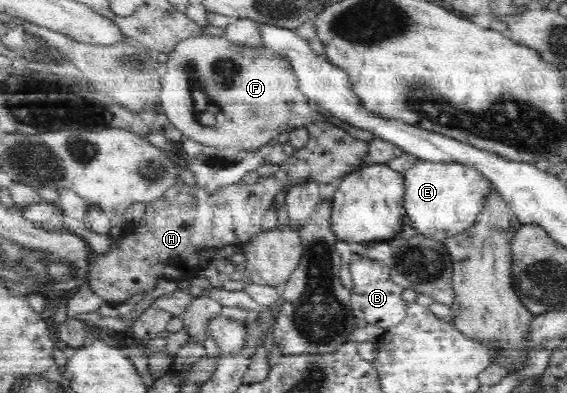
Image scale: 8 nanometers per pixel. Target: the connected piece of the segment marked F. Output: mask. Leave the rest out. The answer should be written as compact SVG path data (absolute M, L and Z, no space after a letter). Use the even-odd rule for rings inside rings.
M204 34L180 41L167 55L168 72L161 79L161 91L159 92L160 110L166 114L168 120L182 132L184 137L201 142L203 145L218 148L234 147L240 150L253 151L264 146L264 144L269 144L272 138L278 137L282 132L294 131L296 128L305 127L310 122L326 118L325 113L313 110L308 99L302 94L290 61L286 57L270 51L264 45L250 48L244 45L236 45L226 39L225 36L217 37ZM190 80L194 80L196 88L204 92L204 94L194 94L194 106L198 106L199 113L207 109L206 96L208 96L212 104L216 104L218 108L224 108L222 112L232 114L234 120L238 120L238 122L228 122L222 126L216 124L216 128L206 128L205 125L198 124L196 112L192 110Z

